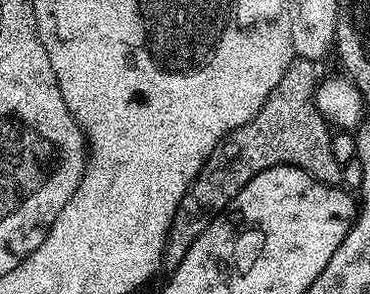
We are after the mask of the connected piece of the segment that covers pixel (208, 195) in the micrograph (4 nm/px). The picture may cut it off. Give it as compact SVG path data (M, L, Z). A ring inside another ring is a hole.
M295 57L284 77L280 77L280 85L272 89L256 117L226 136L210 154L192 181L188 193L184 193L180 205L176 207L176 217L172 217L170 232L162 250L162 267L167 272L178 268L192 241L196 241L196 237L200 237L200 233L212 225L214 218L233 201L240 189L244 189L244 185L248 185L248 181L252 181L252 177L256 177L256 173L264 173L264 169L286 163L290 167L304 169L304 173L321 183L342 183L343 164L332 157L332 128L314 104L314 94L320 82L318 67L317 62Z

